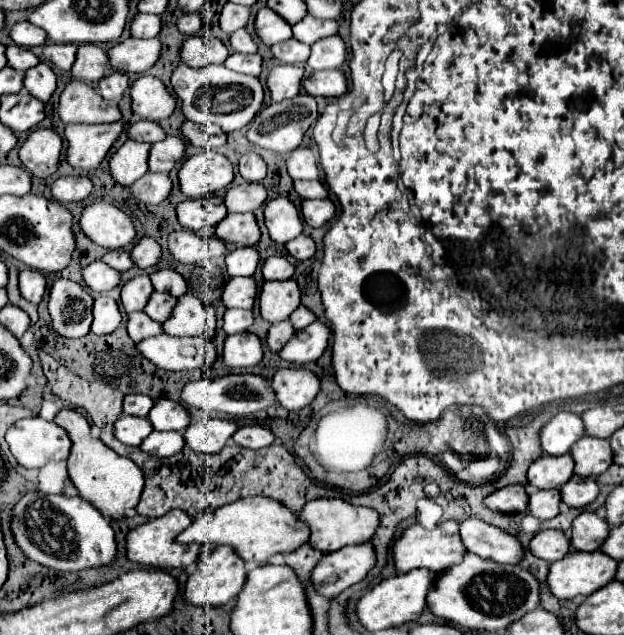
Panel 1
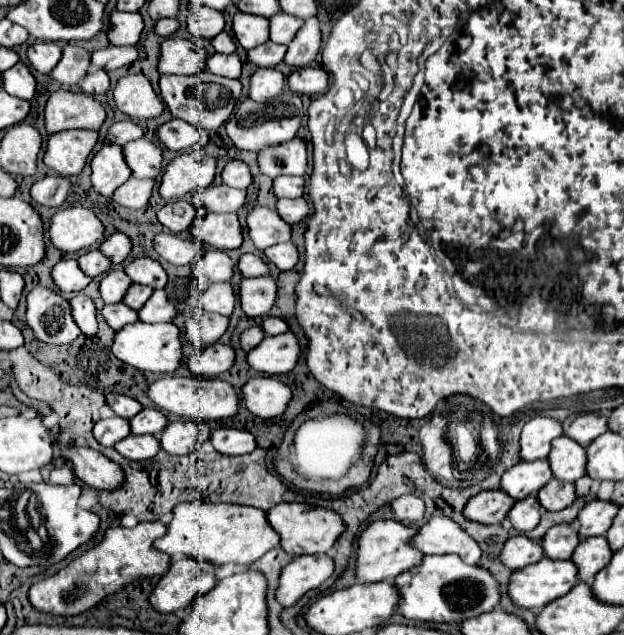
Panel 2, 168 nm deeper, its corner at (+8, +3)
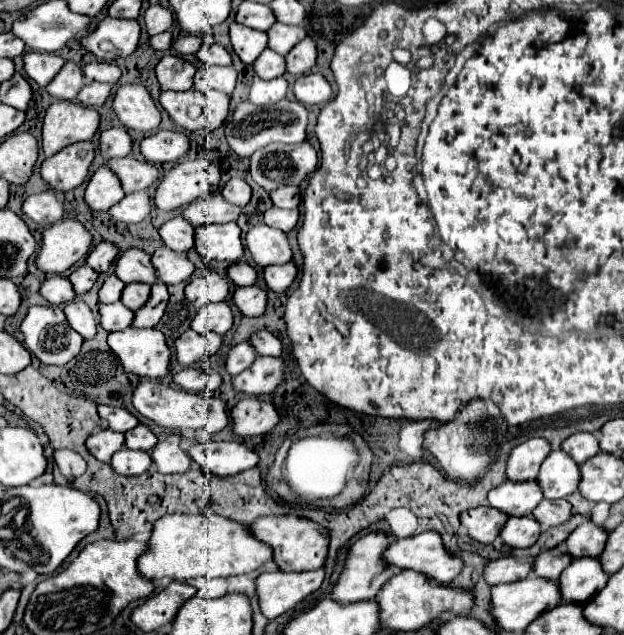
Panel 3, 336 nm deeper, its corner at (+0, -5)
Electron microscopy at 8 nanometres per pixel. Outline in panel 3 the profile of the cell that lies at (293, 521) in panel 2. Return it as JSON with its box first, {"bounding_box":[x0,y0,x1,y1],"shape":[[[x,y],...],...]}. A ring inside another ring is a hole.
{"bounding_box":[250,516,328,572],"shape":[[[266,516],[266,518],[258,518],[256,522],[250,524],[252,534],[270,544],[274,550],[274,562],[278,564],[280,570],[284,572],[302,572],[302,570],[316,570],[322,568],[328,556],[328,536],[326,536],[326,528],[318,526],[314,520],[306,520],[306,518],[298,518],[298,516]]]}

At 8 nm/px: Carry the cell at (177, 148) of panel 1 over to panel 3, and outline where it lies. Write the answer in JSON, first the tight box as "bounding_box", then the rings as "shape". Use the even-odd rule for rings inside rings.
{"bounding_box":[106,156,162,192],"shape":[[[132,156],[126,158],[112,158],[106,162],[108,168],[112,168],[118,178],[122,180],[124,192],[136,192],[136,190],[146,190],[152,184],[156,184],[162,176],[162,168],[156,164],[150,164],[146,160],[136,160]]]}

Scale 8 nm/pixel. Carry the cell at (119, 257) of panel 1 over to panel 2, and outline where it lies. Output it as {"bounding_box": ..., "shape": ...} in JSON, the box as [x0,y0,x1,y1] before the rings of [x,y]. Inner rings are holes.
{"bounding_box":[78,250,112,278],"shape":[[[88,250],[86,254],[78,256],[78,266],[82,268],[82,272],[90,278],[98,276],[98,274],[104,274],[112,264],[110,260],[106,260],[106,256],[102,256],[102,252],[96,252],[96,250]]]}

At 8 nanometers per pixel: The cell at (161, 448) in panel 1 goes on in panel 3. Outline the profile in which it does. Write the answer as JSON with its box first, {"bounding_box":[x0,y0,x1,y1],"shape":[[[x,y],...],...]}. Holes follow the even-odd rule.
{"bounding_box":[110,448,152,476],"shape":[[[122,448],[122,450],[118,450],[118,452],[112,456],[110,464],[112,464],[112,468],[114,468],[118,474],[136,476],[136,474],[146,472],[146,470],[152,466],[152,460],[150,460],[150,454],[148,454],[148,452],[138,452],[138,450]]]}

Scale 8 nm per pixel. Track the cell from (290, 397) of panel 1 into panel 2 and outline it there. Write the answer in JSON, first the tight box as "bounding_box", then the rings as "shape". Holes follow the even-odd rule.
{"bounding_box":[242,376,292,420],"shape":[[[270,376],[252,378],[242,388],[242,400],[248,412],[262,420],[280,416],[286,410],[290,398],[292,398],[290,388]]]}

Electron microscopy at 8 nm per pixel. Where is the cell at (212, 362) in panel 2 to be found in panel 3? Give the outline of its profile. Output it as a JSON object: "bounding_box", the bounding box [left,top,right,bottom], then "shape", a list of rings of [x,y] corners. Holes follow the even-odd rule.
{"bounding_box":[174,368,208,392],"shape":[[[184,368],[182,372],[178,372],[176,376],[174,376],[174,382],[180,386],[180,388],[184,388],[184,390],[188,390],[188,392],[202,392],[204,388],[206,388],[206,384],[208,384],[208,374],[204,372],[204,370],[200,370],[200,368]]]}

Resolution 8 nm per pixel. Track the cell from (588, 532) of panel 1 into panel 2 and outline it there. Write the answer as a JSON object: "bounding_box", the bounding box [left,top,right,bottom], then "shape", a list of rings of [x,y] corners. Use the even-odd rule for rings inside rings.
{"bounding_box":[540,524,580,560],"shape":[[[558,524],[544,534],[540,546],[550,560],[570,560],[570,552],[574,552],[578,542],[580,538],[572,524]]]}

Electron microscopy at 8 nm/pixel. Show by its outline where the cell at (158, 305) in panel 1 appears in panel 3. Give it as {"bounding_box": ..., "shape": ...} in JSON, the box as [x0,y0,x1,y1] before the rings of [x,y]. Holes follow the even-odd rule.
{"bounding_box":[122,284,150,312],"shape":[[[128,284],[122,292],[122,304],[126,308],[130,308],[132,312],[142,308],[142,304],[146,304],[148,298],[150,298],[150,286],[148,284]]]}

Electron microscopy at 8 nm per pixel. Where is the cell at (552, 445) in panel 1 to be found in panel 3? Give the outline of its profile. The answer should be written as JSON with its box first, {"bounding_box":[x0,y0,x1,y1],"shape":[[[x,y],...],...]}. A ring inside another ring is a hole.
{"bounding_box":[508,438,552,480],"shape":[[[530,438],[518,444],[508,460],[508,480],[534,480],[542,460],[552,452],[552,444],[546,438]]]}

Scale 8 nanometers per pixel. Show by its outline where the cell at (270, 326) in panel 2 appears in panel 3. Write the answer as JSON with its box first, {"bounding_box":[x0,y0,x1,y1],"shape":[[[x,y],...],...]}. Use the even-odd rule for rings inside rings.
{"bounding_box":[250,332,282,356],"shape":[[[256,332],[250,338],[256,354],[260,356],[280,356],[282,354],[282,340],[272,332]]]}

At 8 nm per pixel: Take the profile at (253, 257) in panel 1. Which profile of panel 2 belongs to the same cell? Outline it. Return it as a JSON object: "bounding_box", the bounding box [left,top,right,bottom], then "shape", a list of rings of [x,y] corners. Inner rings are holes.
{"bounding_box":[192,250,232,282],"shape":[[[208,250],[192,264],[192,274],[200,282],[228,282],[232,278],[232,260],[222,250]]]}

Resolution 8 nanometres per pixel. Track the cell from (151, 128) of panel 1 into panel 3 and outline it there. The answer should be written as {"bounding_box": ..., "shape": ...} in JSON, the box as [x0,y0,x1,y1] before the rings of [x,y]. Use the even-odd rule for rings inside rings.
{"bounding_box":[100,128,132,160],"shape":[[[110,128],[104,130],[100,136],[100,154],[104,160],[116,158],[116,156],[128,156],[132,152],[132,138],[126,132],[126,128]]]}

